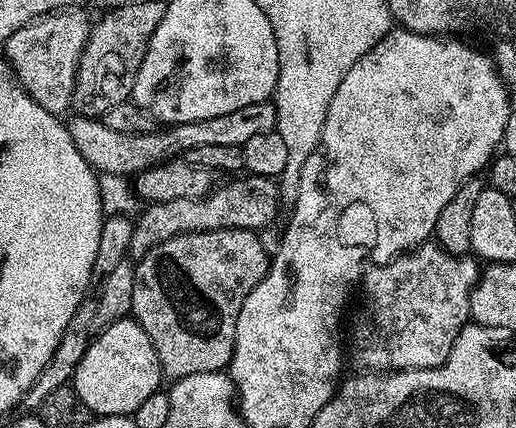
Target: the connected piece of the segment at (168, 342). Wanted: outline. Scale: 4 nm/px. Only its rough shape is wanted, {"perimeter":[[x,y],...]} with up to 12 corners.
{"perimeter":[[190,231],[135,267],[170,380],[228,368],[269,271],[255,231]]}

